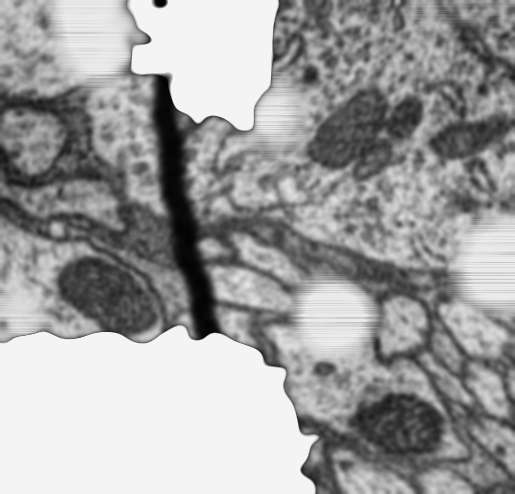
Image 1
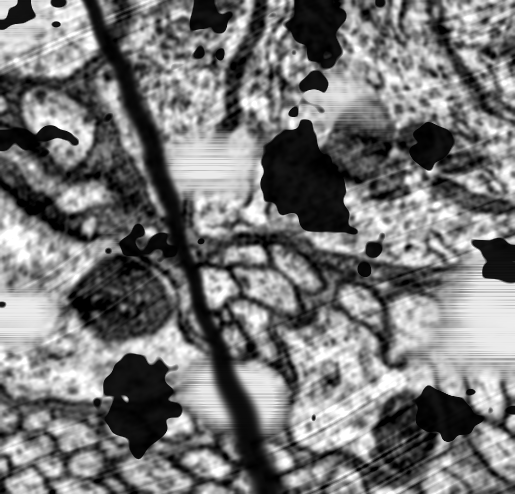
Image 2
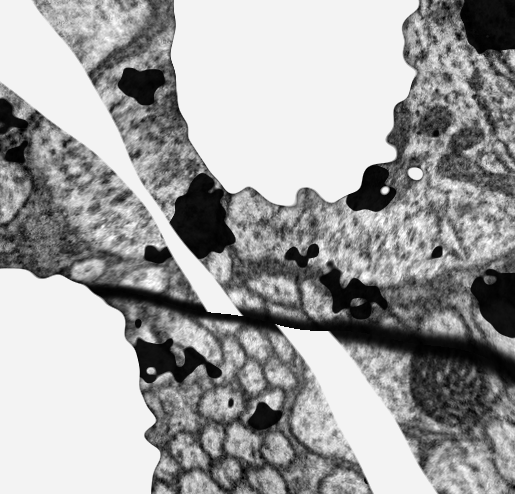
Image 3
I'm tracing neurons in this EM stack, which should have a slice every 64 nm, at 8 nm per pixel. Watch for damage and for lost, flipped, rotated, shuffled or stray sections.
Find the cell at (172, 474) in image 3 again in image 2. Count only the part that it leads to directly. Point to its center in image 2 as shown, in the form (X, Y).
(204, 462)

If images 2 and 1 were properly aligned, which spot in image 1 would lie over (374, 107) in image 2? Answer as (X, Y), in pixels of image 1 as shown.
(367, 104)

